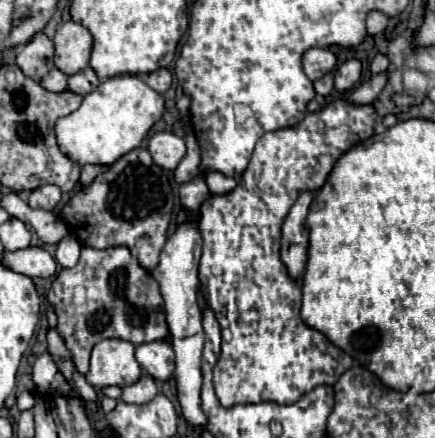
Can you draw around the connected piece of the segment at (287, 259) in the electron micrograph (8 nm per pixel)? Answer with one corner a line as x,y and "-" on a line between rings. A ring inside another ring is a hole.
303,192
299,194
297,202
293,204
293,208
289,210
283,228
281,228
281,262
287,266
289,278
293,282
299,280
299,276
305,270
305,262
307,262
307,230
303,226
305,216
309,212
309,204
313,200
311,192

